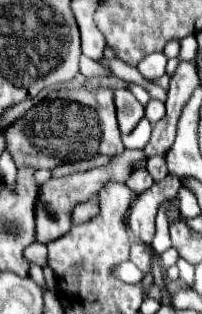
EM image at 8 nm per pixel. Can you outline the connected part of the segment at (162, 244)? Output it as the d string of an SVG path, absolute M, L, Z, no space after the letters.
M175 197L169 202L164 203L158 210L156 216L156 232L151 243L151 246L159 254L162 254L164 251L166 251L172 246L169 235L168 220L166 215L167 203L177 206L177 208L179 208L179 200L177 197Z

